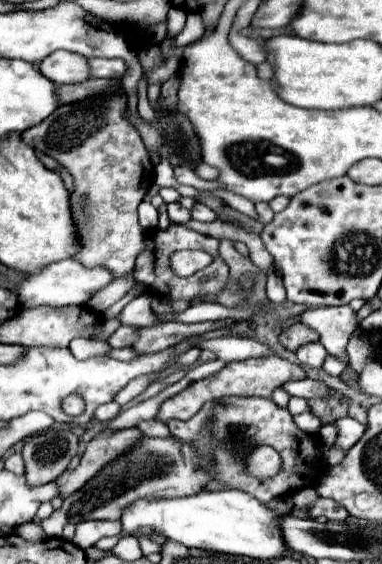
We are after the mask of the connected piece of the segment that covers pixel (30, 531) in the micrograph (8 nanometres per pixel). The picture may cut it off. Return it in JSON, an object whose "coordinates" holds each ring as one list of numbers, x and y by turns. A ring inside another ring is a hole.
{"coordinates":[[28,521,28,523,22,523,16,527,16,533,20,537,24,537,26,541,38,541,38,539,46,539,46,533,42,531,42,527,34,521]]}

